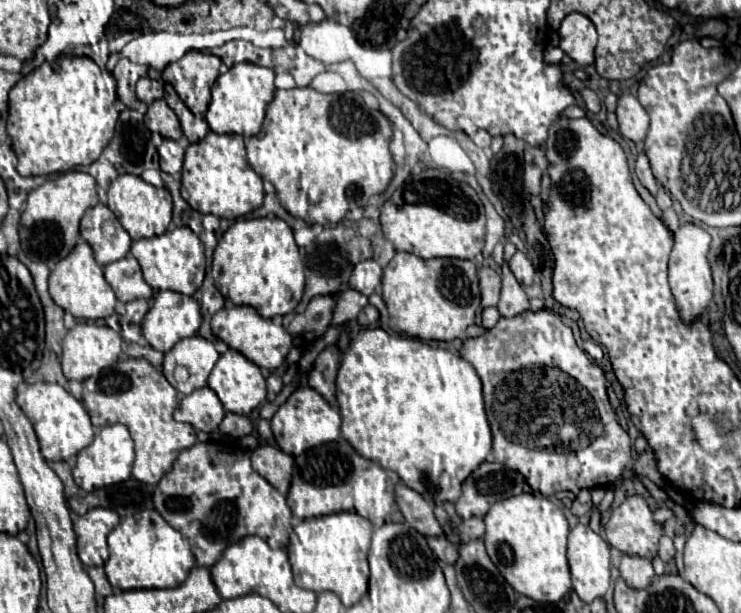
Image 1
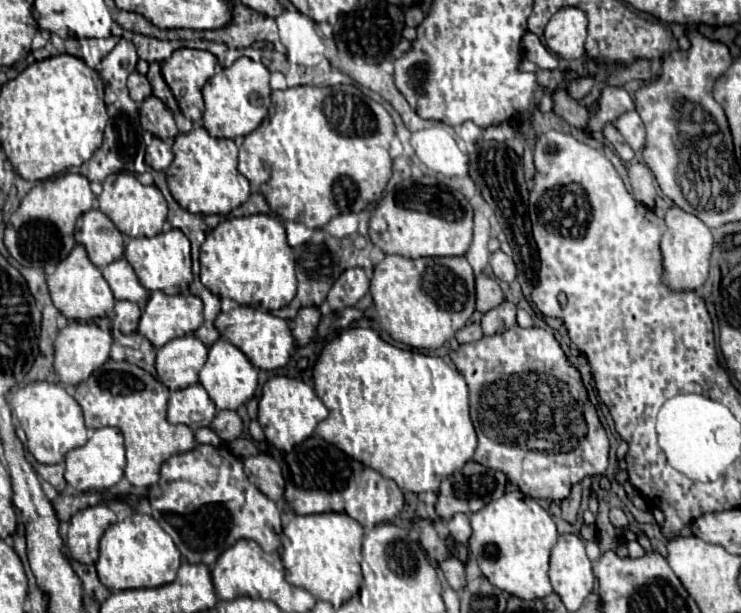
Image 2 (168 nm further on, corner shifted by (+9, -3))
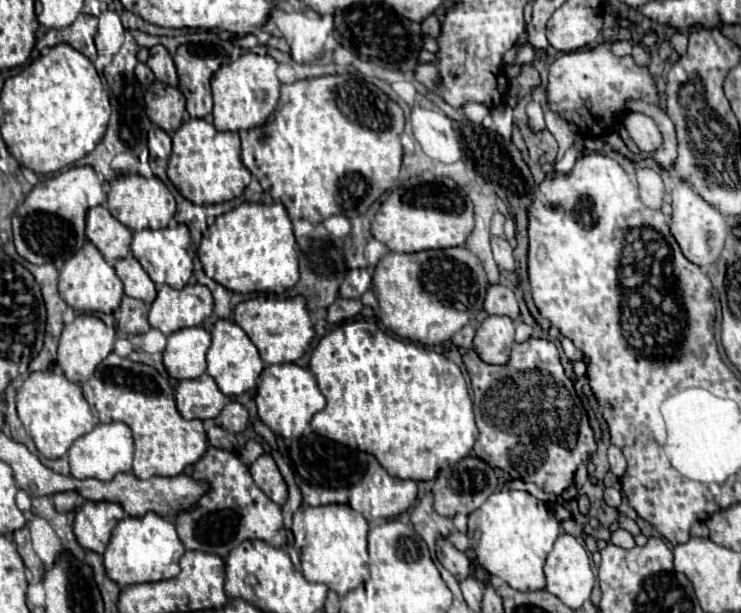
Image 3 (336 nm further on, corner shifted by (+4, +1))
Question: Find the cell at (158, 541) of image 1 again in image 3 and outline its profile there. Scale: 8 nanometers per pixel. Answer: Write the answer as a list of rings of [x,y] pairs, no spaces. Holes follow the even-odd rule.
[[[158,515],[144,517],[124,517],[112,531],[110,543],[104,551],[104,567],[106,575],[118,583],[120,587],[146,583],[146,581],[162,581],[172,579],[180,573],[180,557],[184,555],[184,545],[178,539],[176,527]]]

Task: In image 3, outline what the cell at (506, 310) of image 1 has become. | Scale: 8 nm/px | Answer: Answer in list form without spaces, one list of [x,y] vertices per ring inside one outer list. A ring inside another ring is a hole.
[[[490,315],[476,329],[472,349],[488,365],[504,365],[510,359],[510,347],[514,341],[514,321],[510,317]]]

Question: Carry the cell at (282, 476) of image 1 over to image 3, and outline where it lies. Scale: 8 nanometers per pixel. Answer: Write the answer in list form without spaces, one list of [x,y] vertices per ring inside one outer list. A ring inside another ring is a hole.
[[[264,453],[260,455],[252,465],[250,465],[250,475],[254,477],[254,483],[276,503],[276,505],[284,505],[286,497],[288,497],[288,487],[284,477],[280,475],[272,455]]]

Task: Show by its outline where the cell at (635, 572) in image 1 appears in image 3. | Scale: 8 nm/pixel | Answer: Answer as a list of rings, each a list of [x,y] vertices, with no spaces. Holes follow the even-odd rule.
[[[624,529],[614,531],[610,541],[612,541],[614,545],[618,545],[618,547],[624,547],[624,549],[632,549],[632,547],[636,545],[636,543],[634,543],[634,537],[632,537],[628,531],[624,531]]]

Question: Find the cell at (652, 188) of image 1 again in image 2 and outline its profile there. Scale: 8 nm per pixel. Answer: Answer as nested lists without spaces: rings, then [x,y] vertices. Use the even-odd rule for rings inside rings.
[[[639,161],[631,163],[629,181],[631,181],[631,187],[633,187],[635,199],[639,203],[643,203],[645,207],[653,209],[655,197],[657,197],[657,189],[655,189],[655,179],[653,179],[651,169],[645,163],[639,163]]]

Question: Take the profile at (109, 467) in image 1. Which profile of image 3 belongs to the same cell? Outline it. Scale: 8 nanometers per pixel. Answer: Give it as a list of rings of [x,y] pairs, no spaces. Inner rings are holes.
[[[100,423],[88,435],[76,439],[76,443],[72,443],[68,451],[70,473],[76,479],[94,477],[100,481],[110,481],[116,473],[128,473],[132,469],[132,457],[134,457],[134,439],[126,423]]]

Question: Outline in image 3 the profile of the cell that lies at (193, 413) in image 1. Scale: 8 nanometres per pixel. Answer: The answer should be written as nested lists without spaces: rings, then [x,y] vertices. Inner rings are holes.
[[[204,373],[196,379],[180,381],[176,389],[176,405],[184,419],[214,419],[226,405],[226,397],[216,381]]]

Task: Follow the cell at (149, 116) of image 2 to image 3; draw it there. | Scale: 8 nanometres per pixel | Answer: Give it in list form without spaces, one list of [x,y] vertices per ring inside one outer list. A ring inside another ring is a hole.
[[[154,81],[144,95],[144,103],[150,121],[166,133],[172,135],[182,125],[186,99],[178,87],[168,87],[160,81]]]

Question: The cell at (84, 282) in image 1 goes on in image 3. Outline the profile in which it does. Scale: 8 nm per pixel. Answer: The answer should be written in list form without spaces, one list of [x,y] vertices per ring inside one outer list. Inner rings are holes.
[[[88,241],[72,259],[59,268],[58,291],[60,297],[82,313],[114,313],[120,307],[124,285],[118,279],[114,267],[104,261],[100,251]]]

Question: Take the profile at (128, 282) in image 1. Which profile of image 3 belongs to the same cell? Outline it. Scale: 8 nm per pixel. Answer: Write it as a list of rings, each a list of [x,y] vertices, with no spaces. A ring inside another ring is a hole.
[[[132,255],[118,259],[114,263],[114,269],[116,269],[116,275],[124,283],[124,293],[128,297],[140,299],[146,305],[150,305],[156,299],[156,285],[152,283],[148,273],[140,267],[140,263]]]

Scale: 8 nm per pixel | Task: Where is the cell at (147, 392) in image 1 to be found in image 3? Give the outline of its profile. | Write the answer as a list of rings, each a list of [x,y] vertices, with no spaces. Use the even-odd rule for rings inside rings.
[[[110,353],[98,367],[96,375],[82,383],[86,401],[90,403],[92,415],[100,423],[122,421],[126,423],[136,441],[134,451],[134,475],[138,479],[150,479],[154,475],[172,477],[180,475],[192,463],[196,463],[208,449],[206,431],[200,419],[184,419],[174,401],[174,391],[154,367],[144,363],[134,363],[130,359]]]

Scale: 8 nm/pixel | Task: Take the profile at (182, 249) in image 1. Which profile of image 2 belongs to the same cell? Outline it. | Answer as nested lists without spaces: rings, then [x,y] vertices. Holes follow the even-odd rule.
[[[171,229],[167,233],[159,233],[149,239],[147,237],[129,239],[125,247],[125,259],[133,265],[139,277],[139,283],[149,291],[163,291],[167,295],[179,295],[179,293],[187,293],[193,281],[189,239],[179,229]]]

